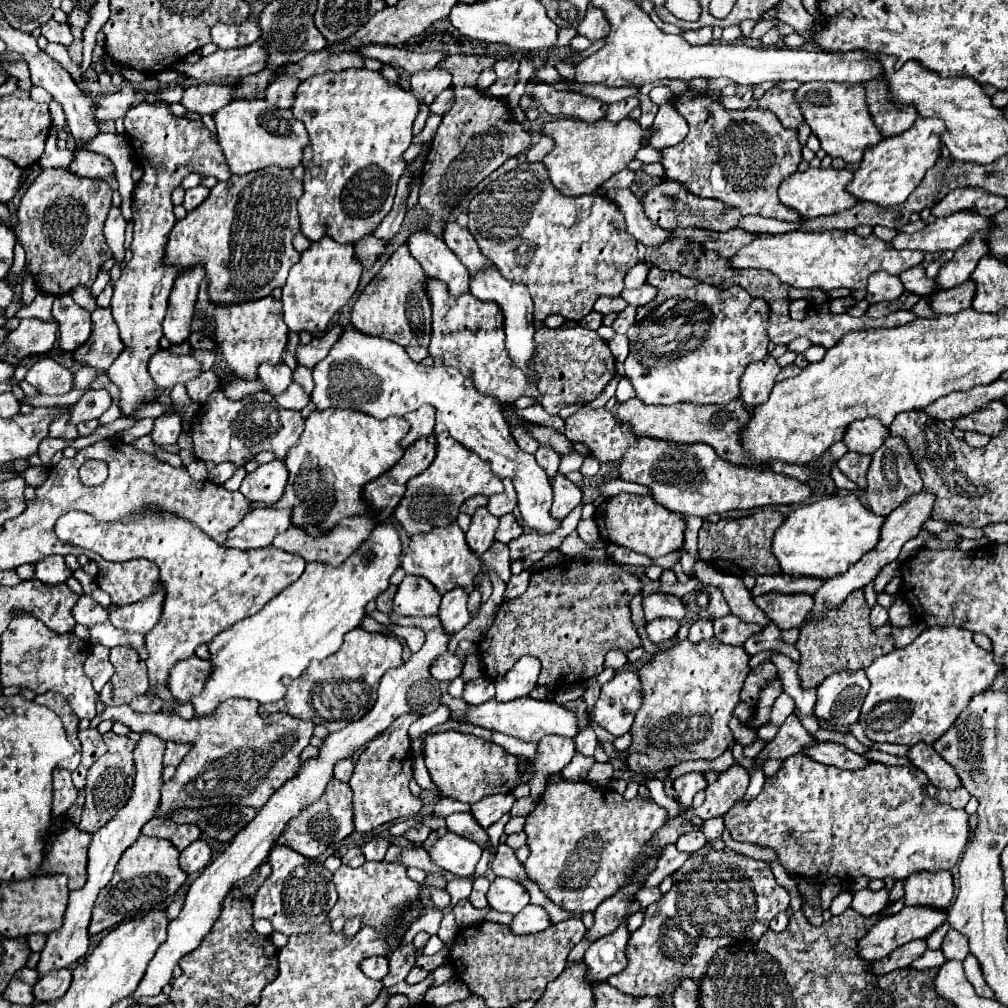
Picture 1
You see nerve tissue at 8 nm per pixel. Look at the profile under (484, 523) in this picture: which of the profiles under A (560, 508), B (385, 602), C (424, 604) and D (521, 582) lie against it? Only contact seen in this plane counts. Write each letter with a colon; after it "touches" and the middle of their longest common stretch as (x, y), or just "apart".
A: apart
B: apart
C: apart
D: apart

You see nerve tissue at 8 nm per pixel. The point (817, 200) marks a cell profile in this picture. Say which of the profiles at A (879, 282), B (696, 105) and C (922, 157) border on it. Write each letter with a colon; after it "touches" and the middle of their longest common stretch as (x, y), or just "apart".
A: apart
B: touches (786, 204)
C: touches (848, 189)

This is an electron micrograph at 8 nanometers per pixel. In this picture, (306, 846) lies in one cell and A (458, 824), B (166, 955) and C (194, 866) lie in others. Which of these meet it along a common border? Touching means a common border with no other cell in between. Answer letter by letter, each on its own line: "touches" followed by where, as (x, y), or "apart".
A: apart
B: touches (303, 809)
C: apart

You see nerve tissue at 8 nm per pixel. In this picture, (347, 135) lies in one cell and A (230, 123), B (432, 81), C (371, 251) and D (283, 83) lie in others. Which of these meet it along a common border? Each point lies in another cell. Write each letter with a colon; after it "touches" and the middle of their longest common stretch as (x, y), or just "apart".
A: touches (307, 133)
B: touches (415, 93)
C: touches (363, 235)
D: touches (295, 95)

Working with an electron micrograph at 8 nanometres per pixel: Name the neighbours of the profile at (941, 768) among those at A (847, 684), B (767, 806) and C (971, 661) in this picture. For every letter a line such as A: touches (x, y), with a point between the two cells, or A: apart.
A: apart
B: touches (923, 772)
C: touches (920, 743)

